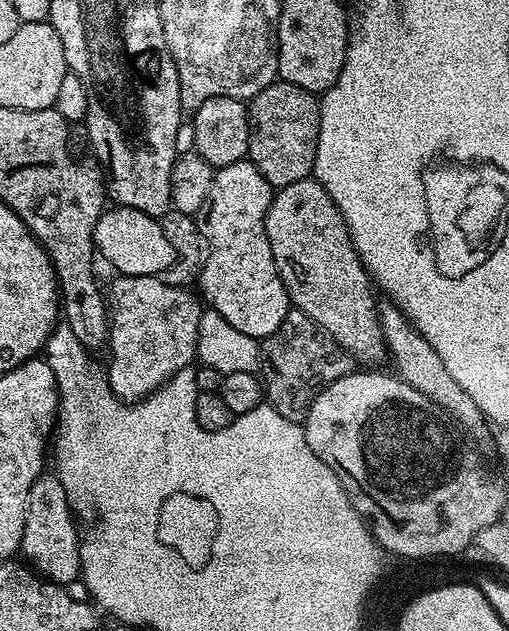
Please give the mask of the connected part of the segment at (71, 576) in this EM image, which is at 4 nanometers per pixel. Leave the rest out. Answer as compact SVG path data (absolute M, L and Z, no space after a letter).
M55 472L41 473L30 487L26 523L22 531L22 543L19 552L24 553L23 560L39 576L66 587L81 576L80 543L81 534L76 534L76 525L72 522L74 510L68 503L68 496Z

